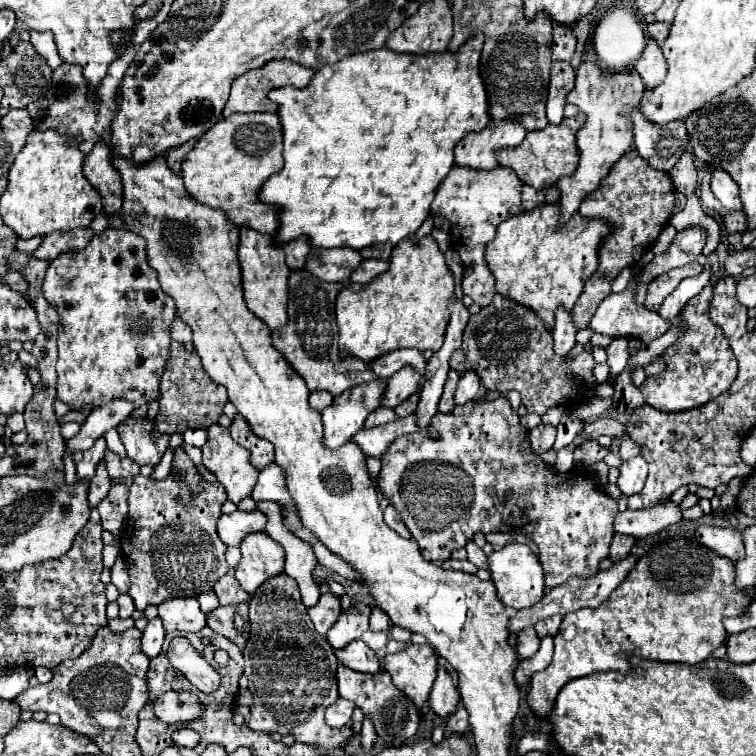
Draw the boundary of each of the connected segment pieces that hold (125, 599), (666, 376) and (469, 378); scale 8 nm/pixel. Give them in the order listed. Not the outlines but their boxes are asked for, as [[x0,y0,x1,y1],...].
[[118,594,134,620],[640,282,738,412],[454,370,482,406]]

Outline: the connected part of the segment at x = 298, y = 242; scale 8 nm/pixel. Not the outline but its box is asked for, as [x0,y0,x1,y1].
[284,238,310,270]

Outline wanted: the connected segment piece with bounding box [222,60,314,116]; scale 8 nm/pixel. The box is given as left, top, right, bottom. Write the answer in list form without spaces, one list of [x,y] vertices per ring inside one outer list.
[[[278,60],[268,62],[266,66],[262,66],[262,68],[258,68],[258,70],[250,70],[250,72],[242,74],[240,78],[236,78],[236,80],[232,82],[232,92],[230,92],[230,98],[228,98],[228,102],[226,102],[222,114],[224,114],[224,116],[230,116],[230,114],[234,114],[234,112],[275,113],[276,108],[272,108],[272,102],[268,100],[266,94],[268,94],[272,88],[280,88],[280,86],[284,86],[284,84],[290,84],[290,86],[294,86],[294,88],[304,88],[304,86],[308,86],[308,82],[312,80],[312,76],[314,76],[312,70],[306,70],[304,66],[298,66],[296,62],[278,62]]]

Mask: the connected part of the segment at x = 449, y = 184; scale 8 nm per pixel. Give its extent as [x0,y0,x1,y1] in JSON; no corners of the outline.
[432,166,522,308]

